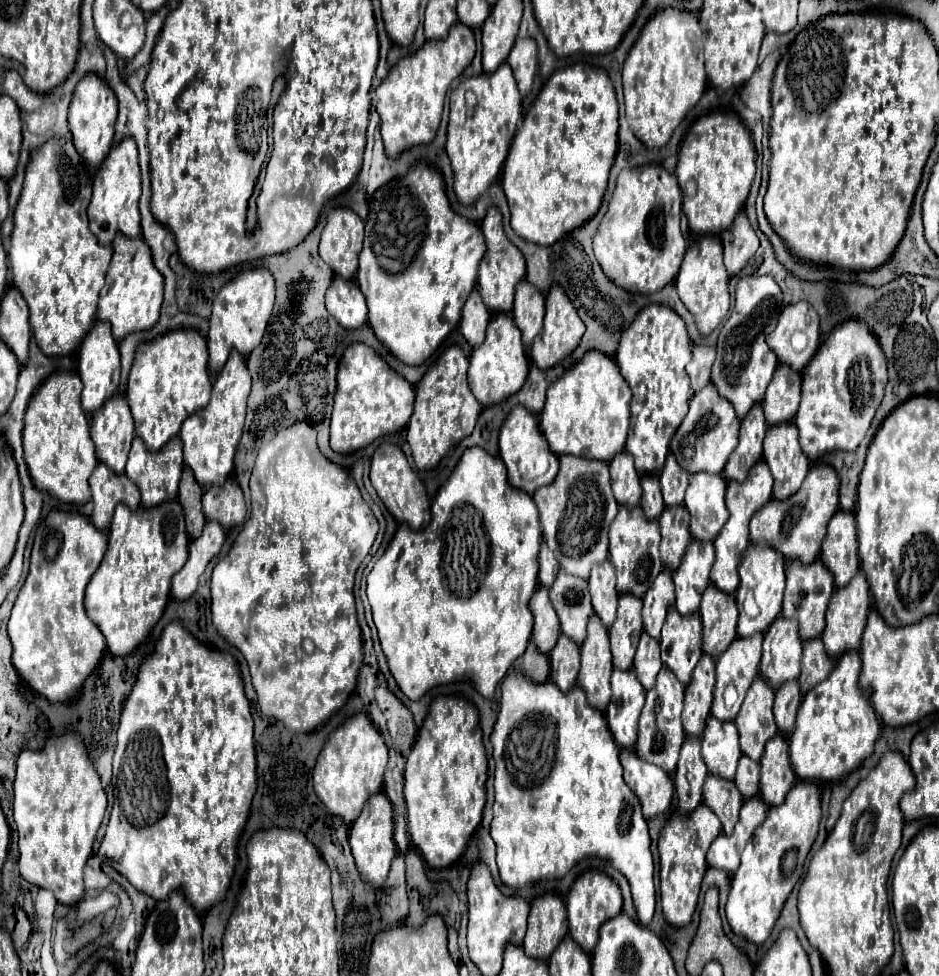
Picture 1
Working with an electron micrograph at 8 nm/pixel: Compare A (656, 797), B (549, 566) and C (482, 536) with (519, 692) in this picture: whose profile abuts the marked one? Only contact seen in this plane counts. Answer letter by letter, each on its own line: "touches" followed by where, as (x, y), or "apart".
A: touches (628, 785)
B: apart
C: touches (506, 676)

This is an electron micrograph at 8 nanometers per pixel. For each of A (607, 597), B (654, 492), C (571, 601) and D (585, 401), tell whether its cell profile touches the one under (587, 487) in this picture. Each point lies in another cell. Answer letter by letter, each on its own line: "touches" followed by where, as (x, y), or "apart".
A: touches (595, 564)
B: apart
C: touches (572, 574)
D: touches (583, 457)

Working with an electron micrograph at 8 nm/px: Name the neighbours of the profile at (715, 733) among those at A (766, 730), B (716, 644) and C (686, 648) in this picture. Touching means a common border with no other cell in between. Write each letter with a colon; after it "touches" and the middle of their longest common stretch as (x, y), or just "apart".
A: touches (738, 736)
B: apart
C: apart

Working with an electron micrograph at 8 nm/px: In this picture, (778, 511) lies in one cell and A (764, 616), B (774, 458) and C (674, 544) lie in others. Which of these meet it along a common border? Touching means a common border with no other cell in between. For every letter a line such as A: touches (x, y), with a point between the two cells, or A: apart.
A: touches (772, 547)
B: touches (797, 489)
C: apart

